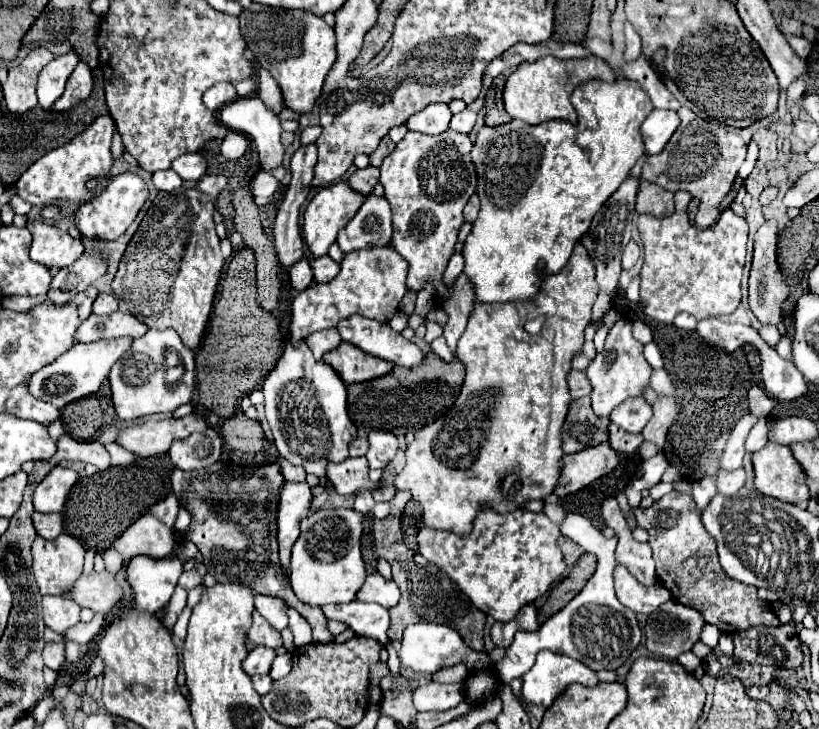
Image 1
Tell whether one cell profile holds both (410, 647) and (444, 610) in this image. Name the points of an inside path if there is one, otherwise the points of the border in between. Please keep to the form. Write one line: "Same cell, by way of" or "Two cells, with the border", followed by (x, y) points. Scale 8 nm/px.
Two cells, with the border (400, 641), (407, 626), (429, 621), (454, 628), (473, 650), (482, 652), (486, 649)

